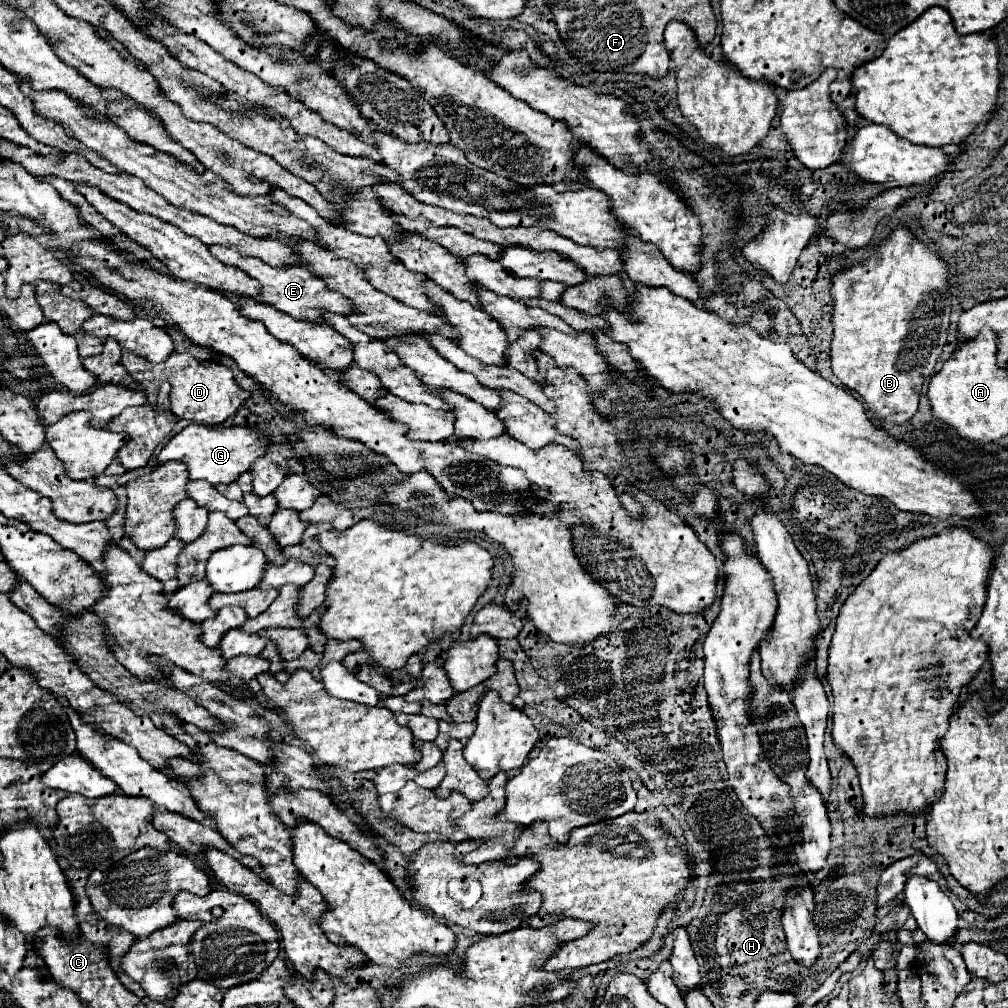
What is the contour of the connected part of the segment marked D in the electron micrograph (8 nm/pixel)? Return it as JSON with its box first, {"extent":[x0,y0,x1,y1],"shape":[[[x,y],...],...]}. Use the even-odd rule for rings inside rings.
{"extent":[153,352,251,426],"shape":[[[175,352],[173,356],[169,356],[169,360],[161,362],[159,366],[153,366],[153,372],[161,374],[173,386],[173,390],[171,390],[173,414],[177,418],[195,420],[195,422],[201,422],[207,426],[223,424],[227,418],[235,416],[239,406],[245,404],[247,398],[251,398],[251,392],[247,392],[235,384],[233,372],[227,366],[217,364],[213,360],[201,362],[201,360],[193,358],[191,354],[177,354]]]}

